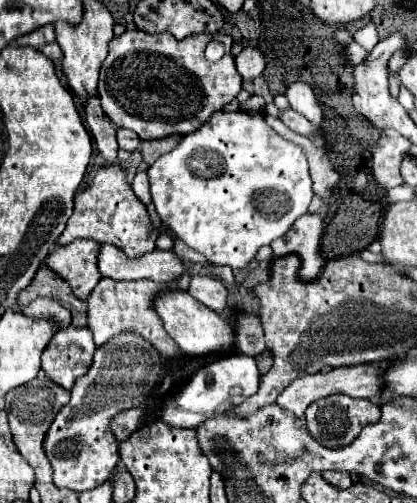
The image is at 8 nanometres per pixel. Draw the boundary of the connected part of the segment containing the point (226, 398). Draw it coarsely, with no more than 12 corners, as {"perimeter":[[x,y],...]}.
{"perimeter":[[255,358],[203,366],[161,408],[171,428],[239,406],[259,388]]}

